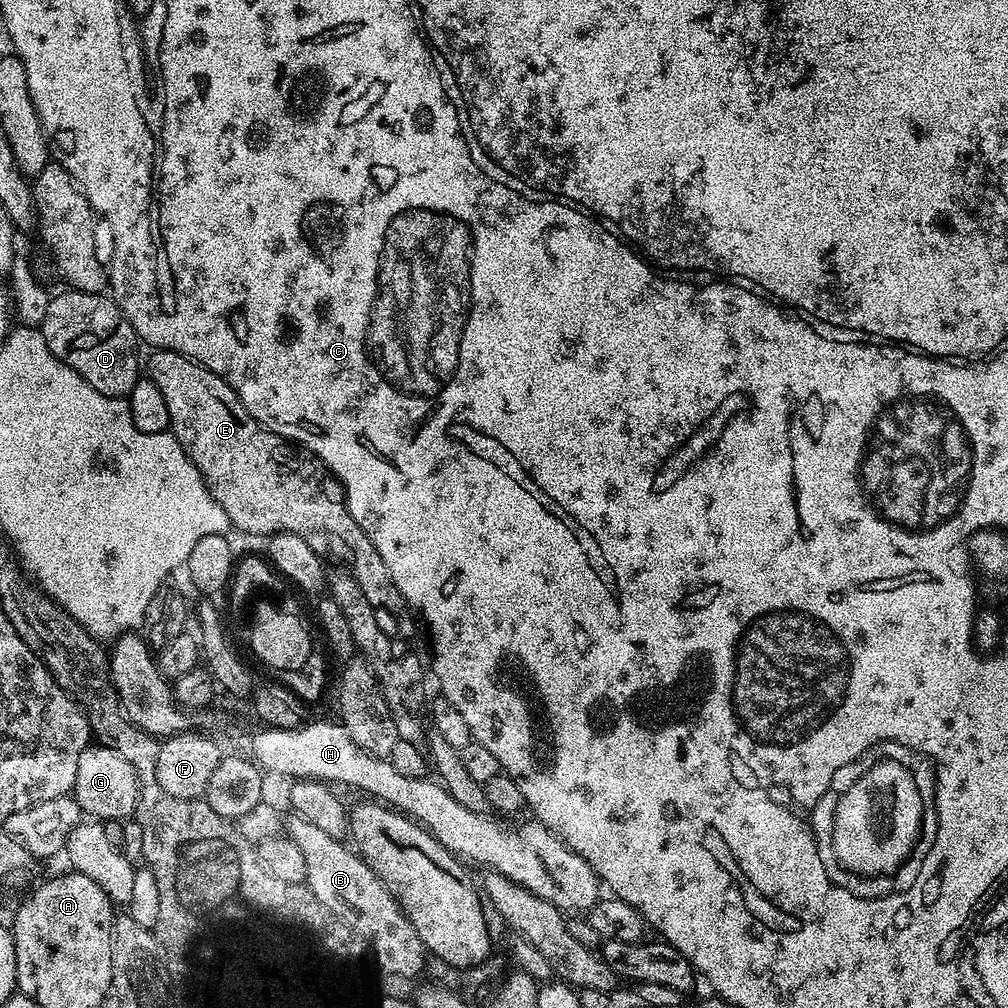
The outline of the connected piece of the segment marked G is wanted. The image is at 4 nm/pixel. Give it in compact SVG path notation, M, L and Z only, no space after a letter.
M90 746L78 758L78 774L74 778L71 795L76 797L81 813L96 822L118 820L121 822L135 817L140 801L140 783L134 766L118 754L118 750L103 746Z

